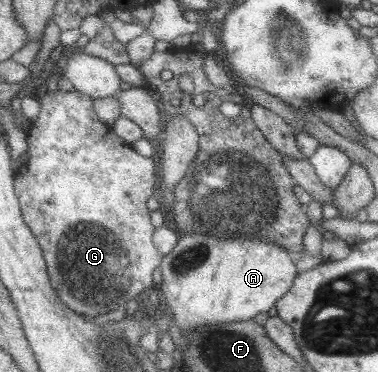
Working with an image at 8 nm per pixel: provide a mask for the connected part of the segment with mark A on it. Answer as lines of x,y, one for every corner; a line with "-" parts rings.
199,232
185,234
179,240
177,247
169,255
164,256
160,267
163,272
161,297
159,302
154,304
154,309
163,316
171,316
186,341
189,341
189,334
193,328
205,327
207,324
251,320
257,313
265,313
284,293
287,293
294,277
298,274
289,252
272,241
241,236
218,238

